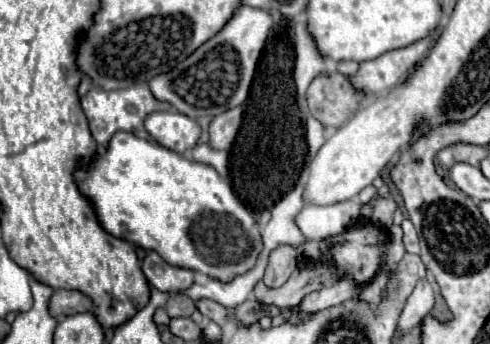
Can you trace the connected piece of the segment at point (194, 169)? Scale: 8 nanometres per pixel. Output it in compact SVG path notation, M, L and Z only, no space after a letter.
M117 132L111 138L105 154L97 154L93 162L83 164L75 172L75 178L81 192L95 206L101 226L109 234L125 238L141 248L155 250L167 264L197 270L225 282L251 270L263 250L259 222L255 220L253 212L239 202L231 184L227 184L213 166L187 160L169 148L137 138L129 132Z

